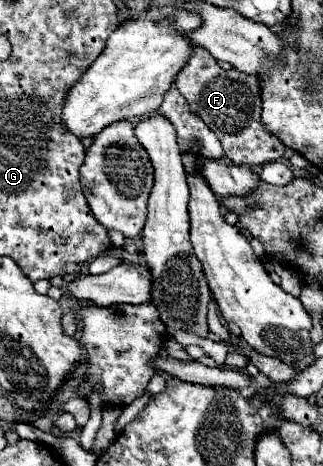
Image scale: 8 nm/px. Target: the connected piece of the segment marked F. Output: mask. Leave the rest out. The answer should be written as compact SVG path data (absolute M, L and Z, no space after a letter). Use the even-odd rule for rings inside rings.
M202 47L194 49L194 57L184 65L176 77L176 87L190 105L190 111L198 115L208 127L214 127L225 156L235 165L264 165L284 157L286 145L270 133L262 119L262 83L256 75L246 75L238 69L224 71L216 59Z

